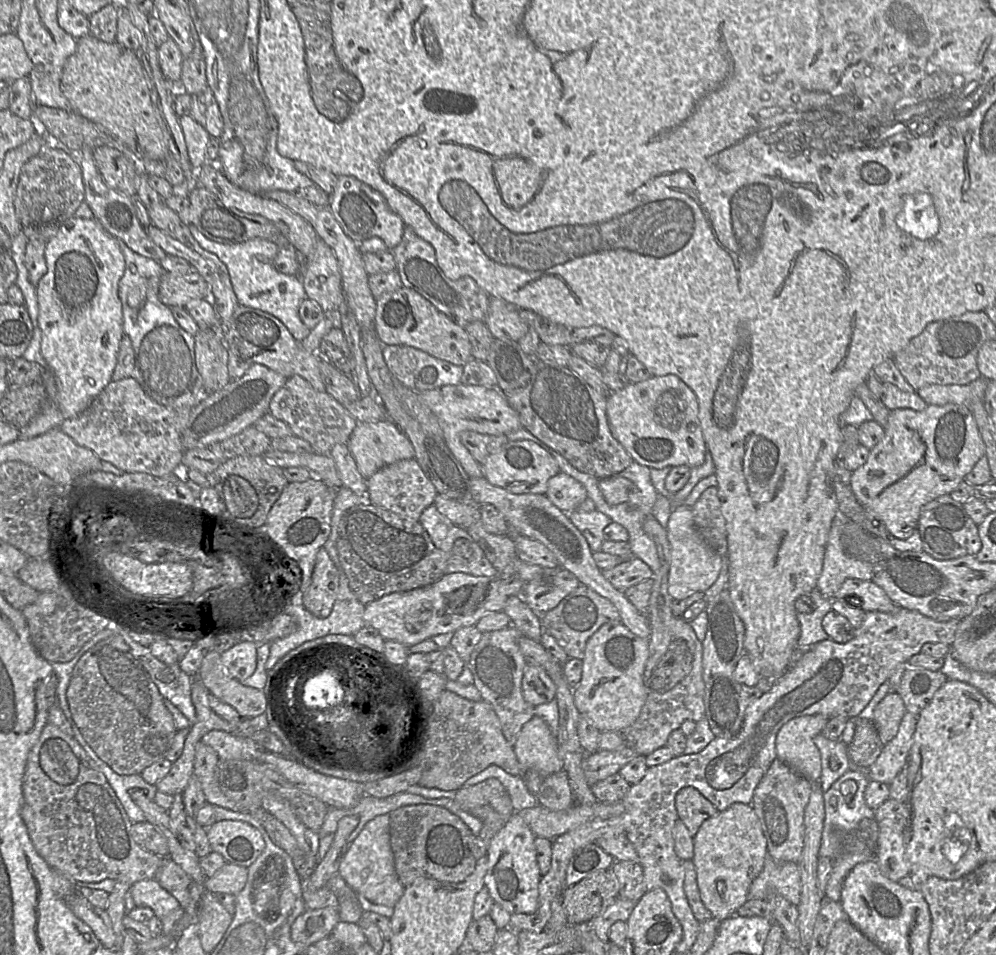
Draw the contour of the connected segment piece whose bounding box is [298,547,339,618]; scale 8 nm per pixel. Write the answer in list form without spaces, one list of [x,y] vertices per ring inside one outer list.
[[[321,547],[315,558],[311,583],[298,601],[317,618],[326,618],[338,593],[339,575],[327,551]]]

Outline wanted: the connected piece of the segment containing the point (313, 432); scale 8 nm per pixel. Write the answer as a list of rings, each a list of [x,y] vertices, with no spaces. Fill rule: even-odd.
[[[299,375],[288,378],[276,392],[269,404],[268,413],[285,422],[295,436],[309,442],[314,451],[319,454],[329,455],[336,444],[347,444],[358,425],[345,406],[326,392],[316,391]]]

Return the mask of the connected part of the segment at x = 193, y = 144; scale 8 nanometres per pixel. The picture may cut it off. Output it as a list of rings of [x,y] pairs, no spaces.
[[[182,116],[179,123],[185,138],[189,160],[193,168],[207,163],[206,148],[211,141],[209,133],[190,116]]]

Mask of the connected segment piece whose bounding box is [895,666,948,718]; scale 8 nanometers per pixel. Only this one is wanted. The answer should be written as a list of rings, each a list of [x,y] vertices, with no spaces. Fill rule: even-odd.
[[[907,667],[895,690],[902,698],[906,711],[914,716],[930,703],[935,692],[947,681],[940,671]]]

